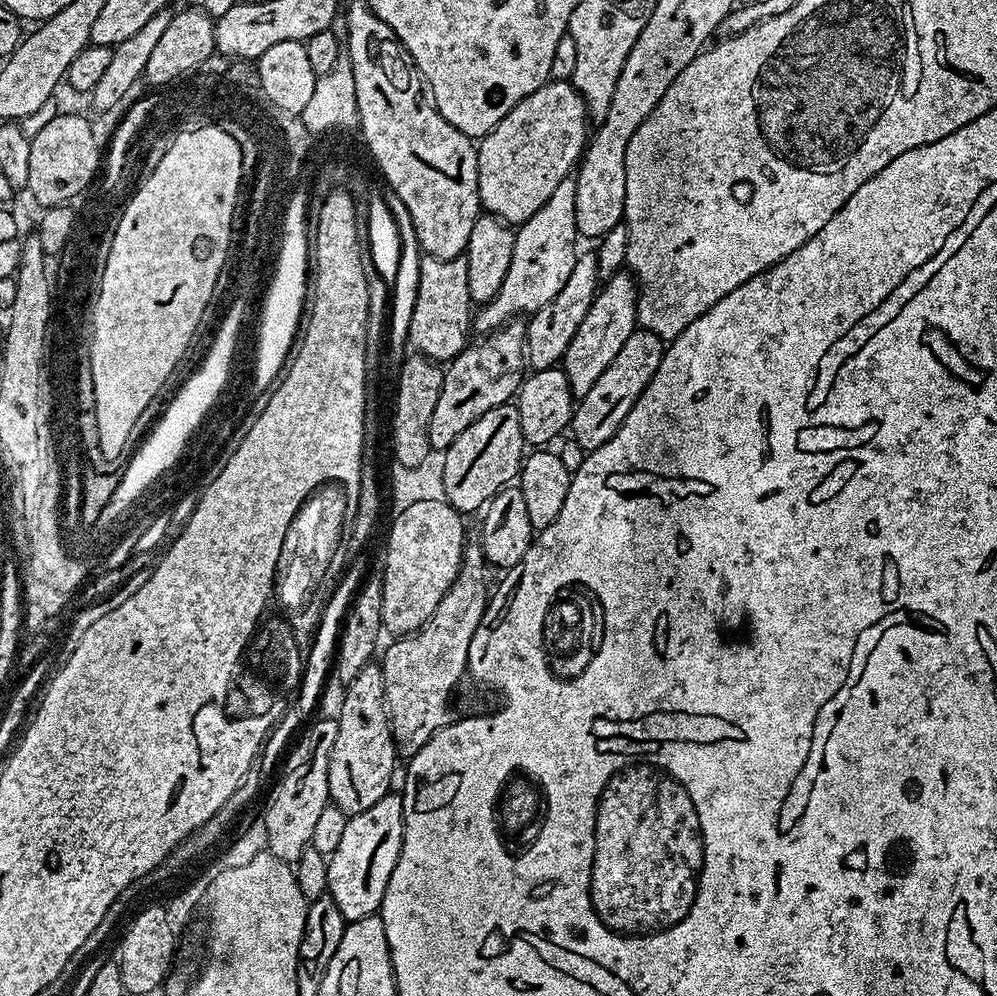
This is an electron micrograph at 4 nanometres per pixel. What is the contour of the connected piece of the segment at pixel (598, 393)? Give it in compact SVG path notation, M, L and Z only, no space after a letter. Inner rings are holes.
M637 327L614 360L599 375L590 392L573 407L570 436L578 442L578 446L584 448L585 453L594 451L598 446L610 442L610 438L614 438L626 414L630 414L634 402L638 402L642 390L646 390L650 378L654 378L664 357L665 347L665 341L658 334Z

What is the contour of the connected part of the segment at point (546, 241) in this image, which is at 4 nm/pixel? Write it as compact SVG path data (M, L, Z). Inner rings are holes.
M575 179L558 182L554 194L546 198L546 202L525 224L515 229L516 241L514 254L510 258L510 270L506 270L502 290L498 290L491 302L475 313L475 331L477 328L480 334L492 333L513 318L538 311L554 298L554 294L558 294L558 290L562 290L566 278L570 278L570 270L574 270L578 255L578 233L574 222L575 189Z

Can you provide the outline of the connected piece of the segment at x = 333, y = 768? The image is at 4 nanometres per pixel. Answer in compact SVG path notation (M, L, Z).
M369 662L343 691L340 716L335 717L338 734L334 738L334 750L330 750L328 798L350 817L370 810L378 798L389 795L398 753L384 705L384 679L379 663Z

